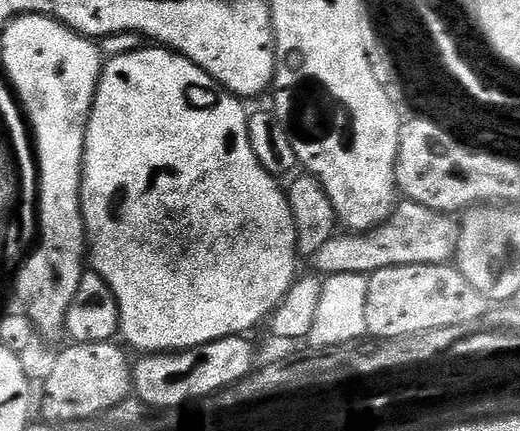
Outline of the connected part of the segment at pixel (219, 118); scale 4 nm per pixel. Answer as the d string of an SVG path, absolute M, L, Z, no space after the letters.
M140 48L135 51L127 52L110 57L108 61L101 67L101 79L97 85L95 92L95 100L93 107L89 113L89 123L87 124L87 136L85 137L85 159L83 160L83 168L81 169L81 211L83 212L83 220L85 221L85 232L87 235L87 250L91 255L92 269L96 270L99 276L103 276L103 280L107 280L107 284L111 288L111 292L115 292L115 300L119 304L119 316L121 317L120 337L123 339L126 347L141 350L142 355L147 354L168 354L175 350L190 350L196 346L203 344L211 344L220 338L236 338L238 336L248 335L248 330L253 330L261 321L268 319L272 315L273 310L285 299L285 293L291 289L295 279L298 277L297 262L299 263L299 255L297 252L297 233L295 232L295 220L293 213L289 207L288 193L280 186L278 179L274 175L269 174L263 164L259 164L259 156L255 156L255 148L251 146L251 136L249 135L249 115L250 111L245 110L246 103L238 98L235 94L230 94L225 87L220 86L210 74L203 68L199 68L191 60L187 60L182 54L175 54L168 48Z

